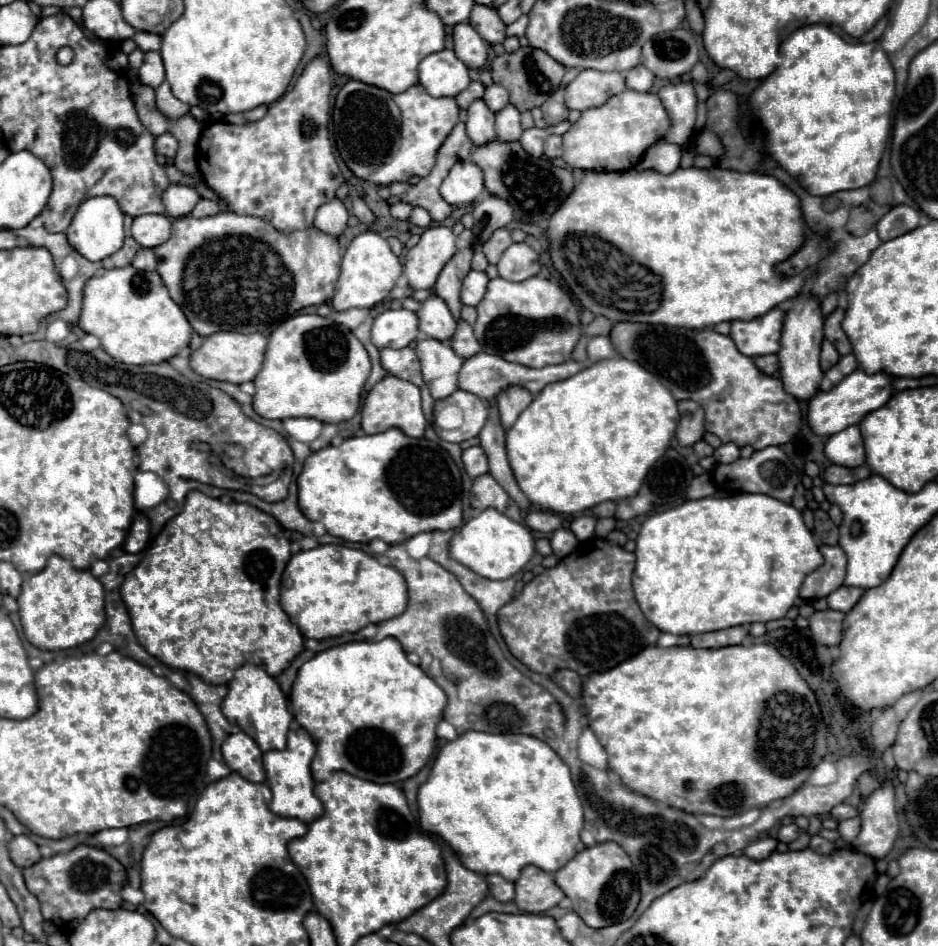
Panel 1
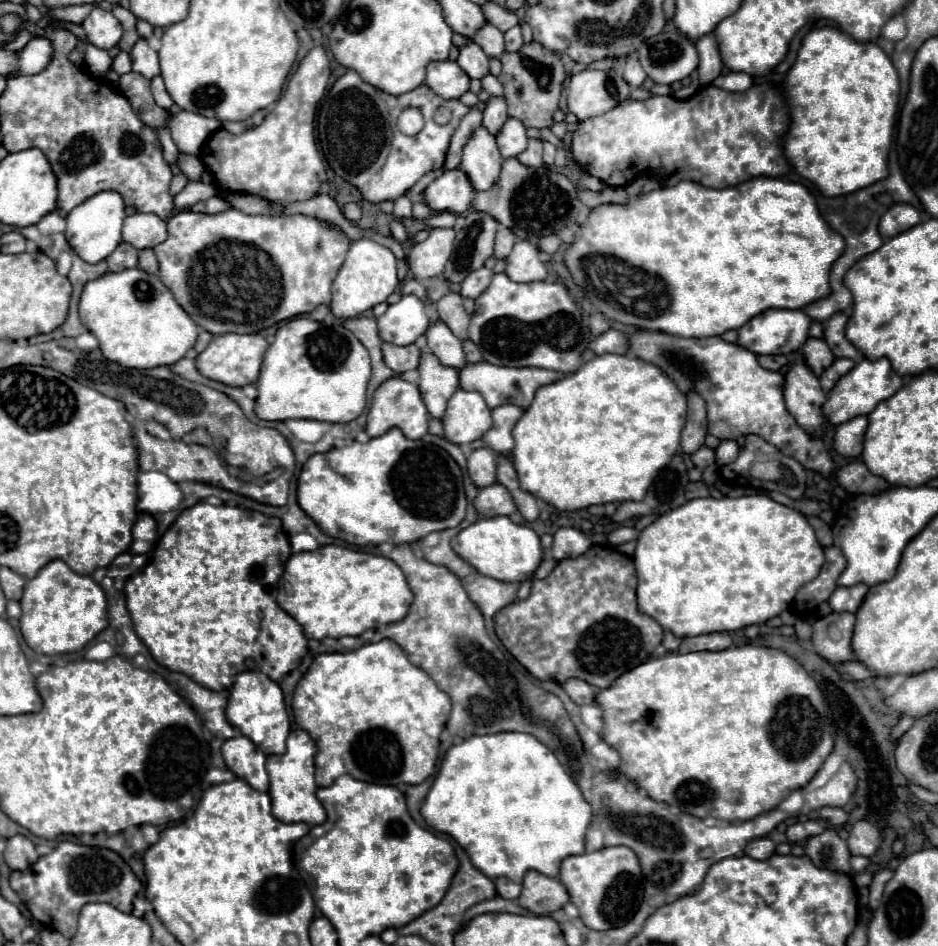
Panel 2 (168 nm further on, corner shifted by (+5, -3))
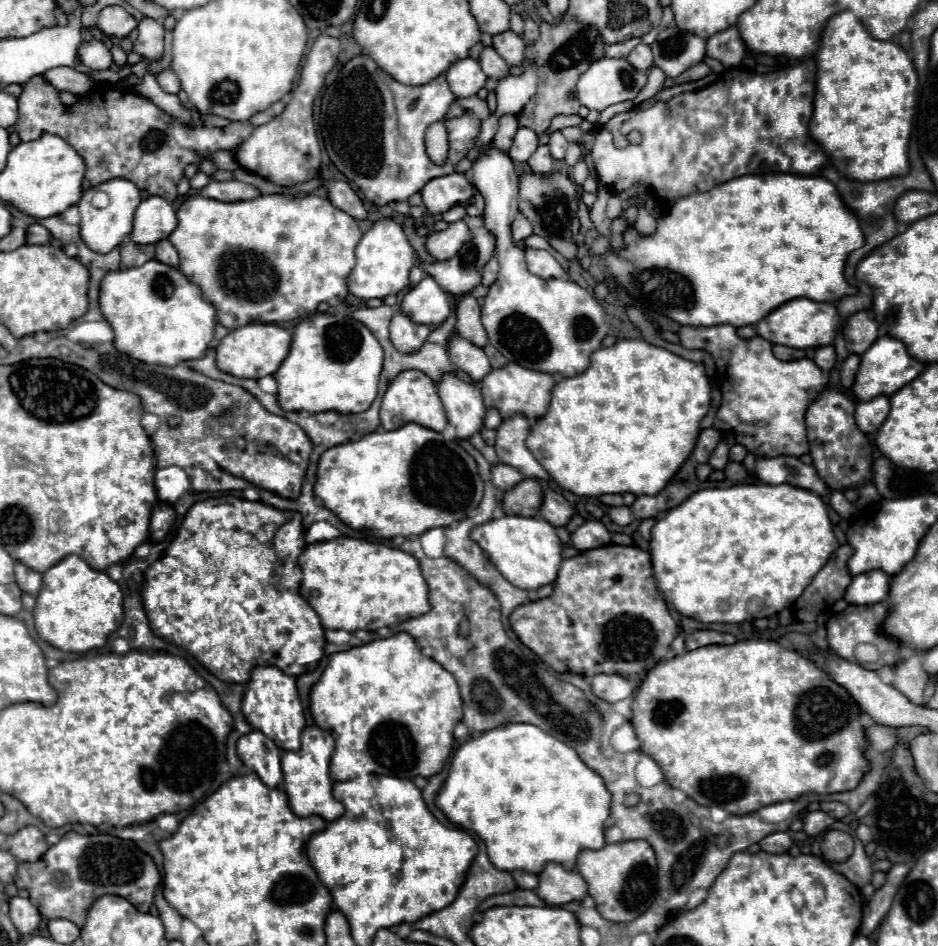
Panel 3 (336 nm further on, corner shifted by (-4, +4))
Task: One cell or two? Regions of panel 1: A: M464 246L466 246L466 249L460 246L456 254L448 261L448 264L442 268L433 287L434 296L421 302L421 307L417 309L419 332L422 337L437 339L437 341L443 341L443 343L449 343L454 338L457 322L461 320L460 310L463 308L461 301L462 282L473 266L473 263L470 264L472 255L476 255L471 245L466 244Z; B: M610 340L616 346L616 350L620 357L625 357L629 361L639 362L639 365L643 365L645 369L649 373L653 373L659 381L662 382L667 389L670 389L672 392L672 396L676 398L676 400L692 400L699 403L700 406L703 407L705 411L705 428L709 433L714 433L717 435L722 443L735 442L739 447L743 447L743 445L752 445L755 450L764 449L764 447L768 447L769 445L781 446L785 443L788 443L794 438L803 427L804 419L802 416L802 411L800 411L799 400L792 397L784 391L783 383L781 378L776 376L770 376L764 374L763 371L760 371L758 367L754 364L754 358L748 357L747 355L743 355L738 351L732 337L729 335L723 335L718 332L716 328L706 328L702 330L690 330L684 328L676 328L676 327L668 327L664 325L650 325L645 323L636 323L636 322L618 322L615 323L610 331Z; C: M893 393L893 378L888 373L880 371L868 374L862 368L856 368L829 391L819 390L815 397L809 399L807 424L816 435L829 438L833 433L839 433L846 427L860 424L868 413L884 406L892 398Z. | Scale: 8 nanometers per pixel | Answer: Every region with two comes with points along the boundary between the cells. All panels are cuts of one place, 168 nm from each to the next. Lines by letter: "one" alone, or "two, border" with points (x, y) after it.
A: two, border (434, 294), (444, 303), (457, 321)
B: one
C: one

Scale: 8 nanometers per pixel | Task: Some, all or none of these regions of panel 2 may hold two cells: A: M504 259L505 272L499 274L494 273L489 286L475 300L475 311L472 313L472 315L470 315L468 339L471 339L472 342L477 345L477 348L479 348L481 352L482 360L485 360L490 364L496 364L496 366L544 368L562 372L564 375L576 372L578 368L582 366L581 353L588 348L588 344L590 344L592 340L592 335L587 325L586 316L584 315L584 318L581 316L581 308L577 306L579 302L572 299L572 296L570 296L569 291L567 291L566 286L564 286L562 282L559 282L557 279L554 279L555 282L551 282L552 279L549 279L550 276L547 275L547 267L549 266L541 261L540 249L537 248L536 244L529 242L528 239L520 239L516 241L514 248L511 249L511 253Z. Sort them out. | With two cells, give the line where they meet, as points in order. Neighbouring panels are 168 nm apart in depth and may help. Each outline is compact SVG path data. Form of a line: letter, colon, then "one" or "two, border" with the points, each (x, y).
A: two, border (504, 273), (518, 282), (549, 279)

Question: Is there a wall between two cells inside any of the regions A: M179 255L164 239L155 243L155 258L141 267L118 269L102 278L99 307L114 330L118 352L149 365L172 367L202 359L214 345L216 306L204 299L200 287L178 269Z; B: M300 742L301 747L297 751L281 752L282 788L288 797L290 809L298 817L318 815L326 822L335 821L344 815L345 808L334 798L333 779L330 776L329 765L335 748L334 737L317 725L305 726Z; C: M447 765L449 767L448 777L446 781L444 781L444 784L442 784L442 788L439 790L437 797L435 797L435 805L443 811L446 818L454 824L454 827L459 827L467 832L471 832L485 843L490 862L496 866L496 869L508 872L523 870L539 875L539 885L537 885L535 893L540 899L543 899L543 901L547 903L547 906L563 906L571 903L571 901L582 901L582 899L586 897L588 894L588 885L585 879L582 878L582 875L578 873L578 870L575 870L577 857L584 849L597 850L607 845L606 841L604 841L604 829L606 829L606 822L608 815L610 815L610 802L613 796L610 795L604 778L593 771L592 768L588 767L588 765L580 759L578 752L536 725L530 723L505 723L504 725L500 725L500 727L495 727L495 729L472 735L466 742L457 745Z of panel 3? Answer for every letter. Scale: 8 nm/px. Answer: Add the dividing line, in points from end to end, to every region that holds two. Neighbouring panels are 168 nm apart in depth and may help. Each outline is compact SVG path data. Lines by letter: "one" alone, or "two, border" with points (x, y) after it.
A: two, border (155, 259), (172, 266), (177, 266)
B: one
C: two, border (574, 870), (567, 869), (559, 862), (552, 861), (548, 862), (539, 874)

